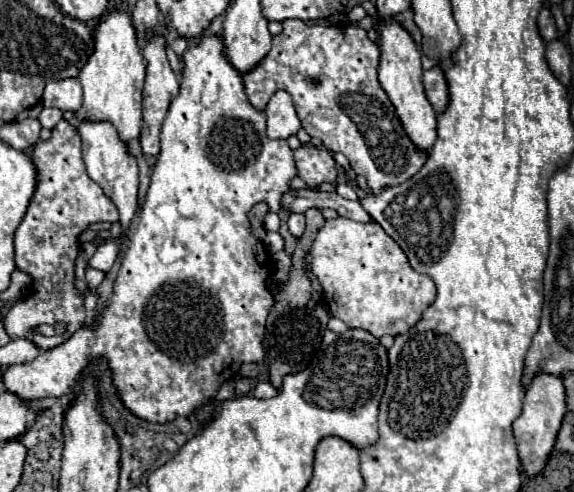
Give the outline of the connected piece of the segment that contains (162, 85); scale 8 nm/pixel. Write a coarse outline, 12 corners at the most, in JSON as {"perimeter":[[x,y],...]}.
{"perimeter":[[165,38],[143,48],[141,148],[159,156],[159,132],[171,100],[179,94]]}

